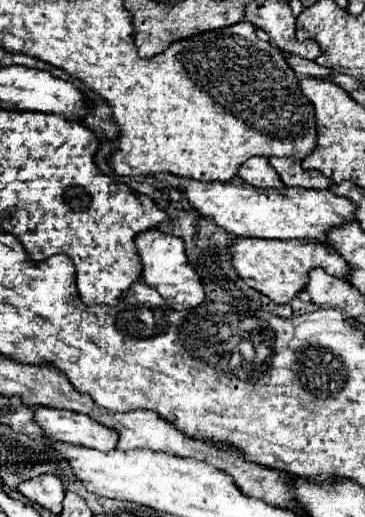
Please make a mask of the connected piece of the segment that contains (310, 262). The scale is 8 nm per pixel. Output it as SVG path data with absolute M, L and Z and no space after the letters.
M234 238L228 246L228 254L232 258L232 266L236 274L254 290L266 294L270 300L278 304L290 302L296 292L300 292L306 284L306 274L312 268L324 268L328 274L344 278L348 274L348 264L336 254L332 248L320 242L284 242L284 240L262 240L262 238Z

